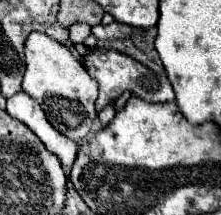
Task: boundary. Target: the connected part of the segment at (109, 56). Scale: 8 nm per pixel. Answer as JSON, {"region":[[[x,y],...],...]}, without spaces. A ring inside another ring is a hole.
{"region":[[[92,47],[88,53],[82,57],[82,63],[86,71],[100,83],[100,95],[96,101],[96,111],[106,107],[110,101],[116,101],[124,91],[130,91],[132,95],[138,95],[140,99],[148,103],[168,103],[174,101],[174,91],[166,75],[152,73],[146,65],[140,61],[116,51],[116,49],[102,49],[102,47]]]}

